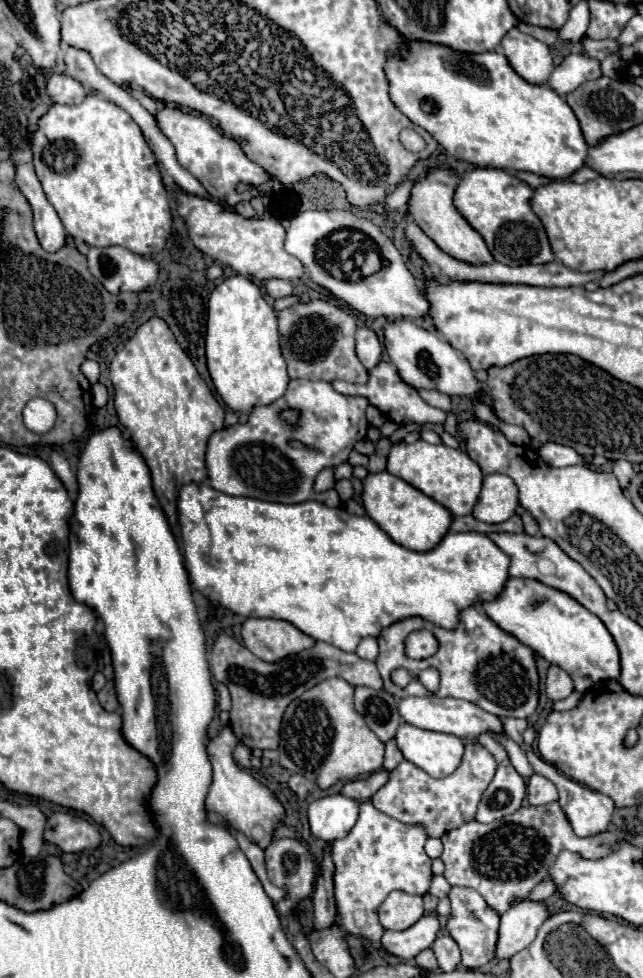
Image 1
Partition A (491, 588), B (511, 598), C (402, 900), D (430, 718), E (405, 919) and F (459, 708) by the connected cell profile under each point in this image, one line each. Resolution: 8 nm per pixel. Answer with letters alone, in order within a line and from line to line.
A
B
C E
D F

